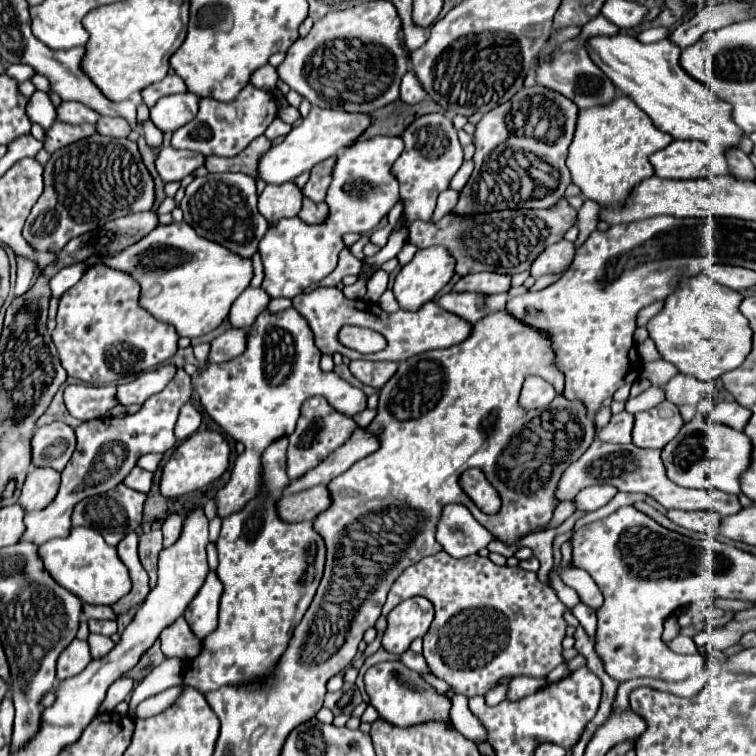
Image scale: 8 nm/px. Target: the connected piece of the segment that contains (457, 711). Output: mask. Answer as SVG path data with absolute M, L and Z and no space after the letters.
M456 694L452 699L450 711L455 727L459 727L459 733L465 735L471 741L487 741L487 731L481 725L481 721L469 711L468 698L462 694Z

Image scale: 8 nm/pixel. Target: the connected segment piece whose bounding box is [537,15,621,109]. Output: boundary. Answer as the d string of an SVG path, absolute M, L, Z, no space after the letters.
M603 15L595 17L593 21L589 21L581 33L565 43L561 43L549 57L545 57L539 67L537 67L537 83L557 91L561 95L565 95L567 99L571 99L579 109L587 109L593 105L601 105L601 103L609 103L615 97L615 85L611 83L611 79L591 61L589 53L587 53L587 41L591 37L597 35L617 35L621 29L617 25L613 25L611 21L607 21Z

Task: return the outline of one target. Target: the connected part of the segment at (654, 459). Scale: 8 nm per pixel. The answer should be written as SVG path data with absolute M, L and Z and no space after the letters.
M595 439L593 445L575 463L571 463L565 469L563 479L559 479L559 489L555 489L555 497L559 497L559 501L567 501L573 499L581 489L601 483L615 485L619 491L647 493L655 501L659 501L665 509L683 509L683 511L709 509L719 513L721 517L733 515L741 509L737 495L727 495L723 491L717 493L717 489L683 489L673 481L669 481L665 475L659 449L639 449L633 443L613 445L613 443L603 443L601 439Z

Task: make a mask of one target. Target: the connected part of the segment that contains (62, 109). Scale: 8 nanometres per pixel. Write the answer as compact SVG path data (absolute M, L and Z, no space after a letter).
M63 101L57 107L57 119L71 123L71 125L81 125L81 123L97 123L99 121L99 113L95 113L93 109L87 109L85 105L79 105L77 101Z

